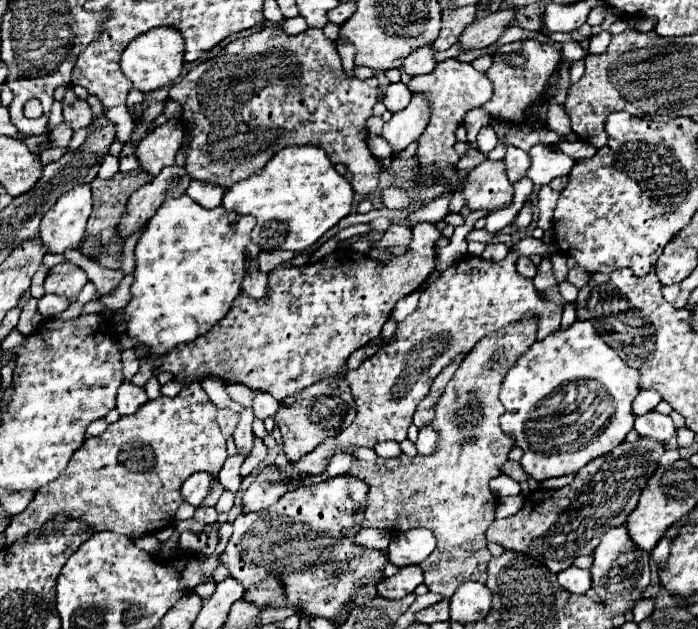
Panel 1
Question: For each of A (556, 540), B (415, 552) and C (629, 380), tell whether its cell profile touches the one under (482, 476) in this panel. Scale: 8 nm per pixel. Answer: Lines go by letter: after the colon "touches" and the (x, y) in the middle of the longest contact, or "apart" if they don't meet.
A: touches (486, 530)
B: touches (418, 527)
C: touches (501, 400)

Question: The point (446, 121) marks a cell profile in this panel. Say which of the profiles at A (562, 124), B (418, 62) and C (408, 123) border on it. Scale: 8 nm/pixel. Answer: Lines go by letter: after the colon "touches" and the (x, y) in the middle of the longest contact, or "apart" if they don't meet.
A: apart
B: touches (426, 73)
C: touches (428, 111)

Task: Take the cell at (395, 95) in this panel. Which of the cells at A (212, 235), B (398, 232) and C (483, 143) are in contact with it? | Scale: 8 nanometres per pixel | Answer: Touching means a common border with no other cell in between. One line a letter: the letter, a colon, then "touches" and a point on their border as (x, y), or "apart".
A: apart
B: apart
C: apart

